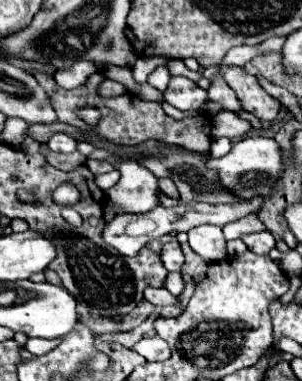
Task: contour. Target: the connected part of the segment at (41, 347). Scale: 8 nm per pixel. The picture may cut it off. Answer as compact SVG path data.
M27 339L27 343L25 343L25 349L29 351L29 353L33 353L33 355L45 355L45 353L49 353L53 347L57 347L61 343L61 339L55 339L55 341L43 341L43 339Z

